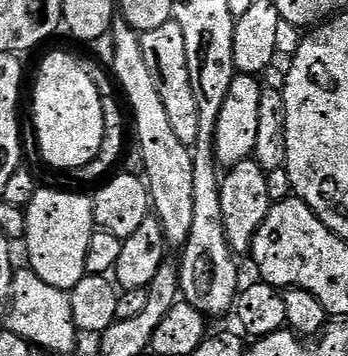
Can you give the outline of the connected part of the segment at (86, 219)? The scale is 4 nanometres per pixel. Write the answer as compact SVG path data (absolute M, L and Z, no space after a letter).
M54 188L37 189L34 197L28 202L24 216L26 217L26 233L23 246L28 246L28 263L30 270L46 285L54 285L54 289L72 292L74 285L84 279L86 269L86 249L90 249L90 237L94 230L92 217L92 199L89 196L75 195L72 191L55 191Z

